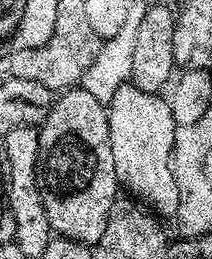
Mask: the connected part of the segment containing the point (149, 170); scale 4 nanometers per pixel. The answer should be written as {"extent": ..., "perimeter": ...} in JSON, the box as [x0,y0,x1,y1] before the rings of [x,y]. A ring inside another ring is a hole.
{"extent":[107,81,179,216],"perimeter":[[[128,81],[117,89],[107,104],[107,111],[118,184],[136,200],[152,208],[158,216],[176,216],[179,187],[175,156],[179,126],[175,123],[168,100],[160,94],[140,91]]]}

